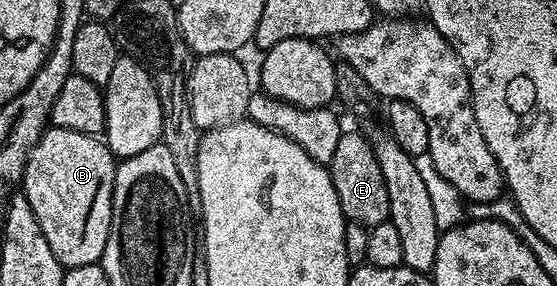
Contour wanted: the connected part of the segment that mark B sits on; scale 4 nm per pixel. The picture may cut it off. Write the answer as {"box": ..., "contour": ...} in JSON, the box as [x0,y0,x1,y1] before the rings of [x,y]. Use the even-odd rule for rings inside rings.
{"box":[22,125,117,266],"contour":[[[49,125],[38,144],[34,144],[26,160],[22,193],[26,196],[34,216],[38,216],[38,228],[42,228],[42,236],[46,236],[50,252],[58,256],[61,266],[85,266],[97,264],[103,259],[112,223],[112,189],[117,165],[117,159],[107,145],[91,134]]]}

